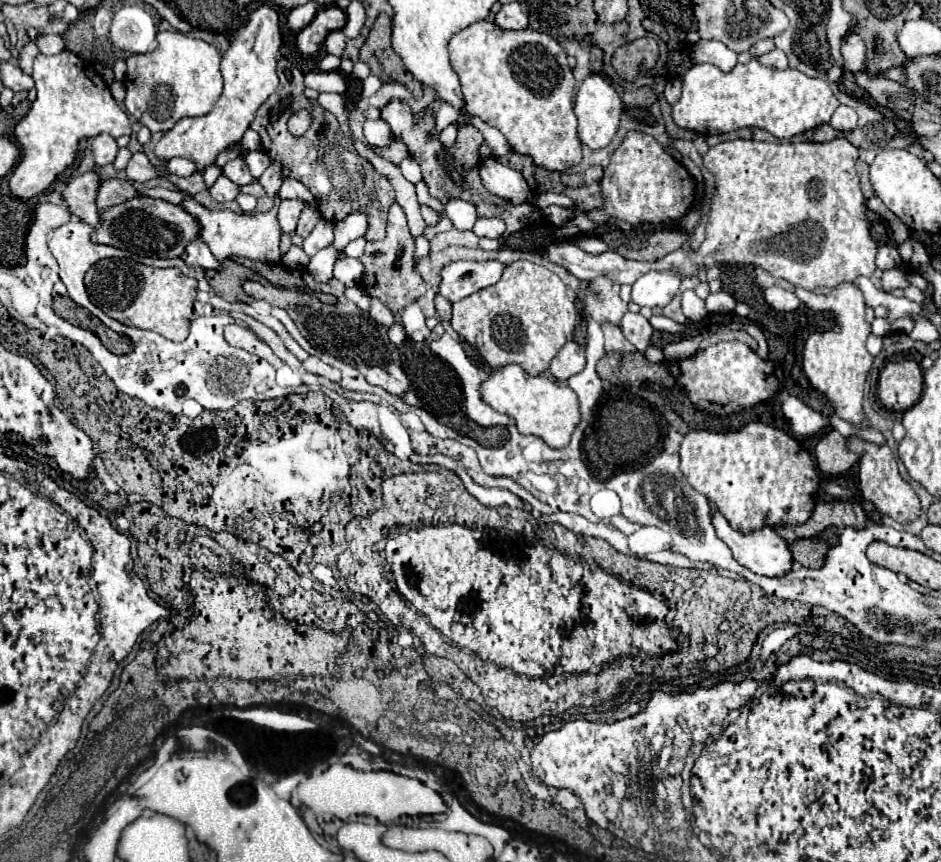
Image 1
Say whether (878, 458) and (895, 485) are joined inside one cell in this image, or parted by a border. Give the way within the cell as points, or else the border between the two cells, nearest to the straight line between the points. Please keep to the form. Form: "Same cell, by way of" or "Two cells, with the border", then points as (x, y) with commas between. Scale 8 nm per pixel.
Same cell, by way of (887, 471)

